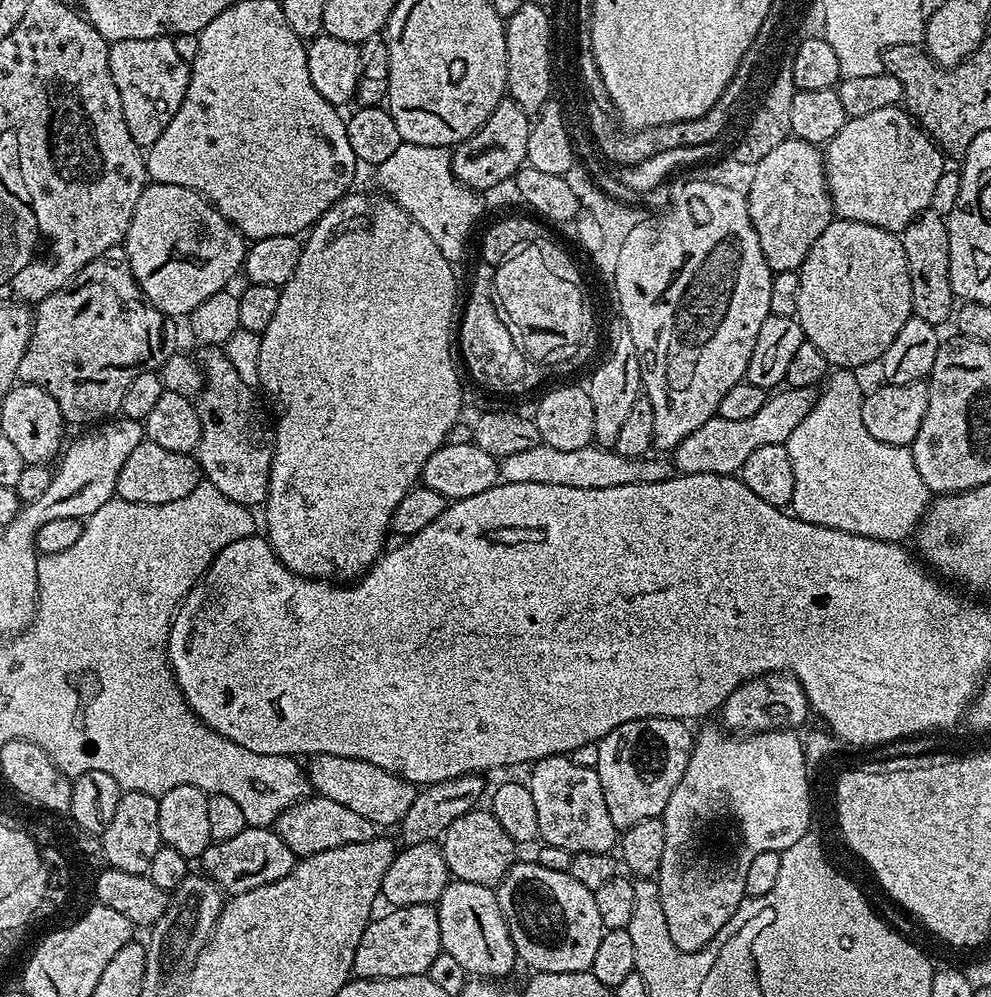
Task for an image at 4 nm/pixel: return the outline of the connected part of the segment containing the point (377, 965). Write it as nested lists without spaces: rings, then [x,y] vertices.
[[[430,904],[392,908],[385,916],[377,915],[362,934],[362,942],[358,942],[358,950],[354,954],[353,973],[365,980],[386,978],[410,978],[431,973],[436,959],[442,956],[442,930],[438,926],[438,914]]]

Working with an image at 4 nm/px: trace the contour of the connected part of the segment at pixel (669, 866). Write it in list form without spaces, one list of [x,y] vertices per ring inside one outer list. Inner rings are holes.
[[[712,724],[695,733],[690,762],[682,774],[682,782],[674,786],[674,794],[670,794],[670,802],[666,802],[662,817],[666,847],[662,849],[662,866],[658,873],[666,930],[670,930],[670,942],[674,942],[680,952],[697,952],[706,947],[718,934],[718,930],[730,922],[734,910],[738,910],[746,898],[743,879],[736,878],[729,882],[728,888],[720,888],[728,868],[724,864],[716,864],[716,852],[708,841],[715,834],[716,828],[724,828],[733,820],[748,854],[782,853],[794,846],[794,842],[809,835],[811,828],[808,827],[812,824],[812,792],[808,789],[810,764],[804,754],[804,741],[796,735],[792,730],[777,730],[753,732],[737,738],[723,727],[715,728]]]

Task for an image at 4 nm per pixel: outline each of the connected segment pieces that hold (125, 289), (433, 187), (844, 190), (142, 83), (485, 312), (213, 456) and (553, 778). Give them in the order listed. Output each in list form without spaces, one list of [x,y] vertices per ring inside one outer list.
[[[122,246],[111,248],[86,262],[74,278],[35,305],[30,342],[26,354],[22,354],[22,362],[18,362],[17,381],[46,390],[58,402],[58,410],[62,410],[69,425],[92,426],[107,421],[120,412],[127,387],[140,374],[157,367],[162,356],[160,335],[164,332],[164,323],[162,313],[142,294],[130,270],[126,250]]]
[[[402,142],[386,162],[375,165],[374,172],[380,183],[379,191],[395,200],[414,222],[418,222],[418,226],[422,226],[422,230],[426,230],[426,234],[430,234],[430,238],[434,238],[434,246],[442,250],[444,257],[453,262],[459,261],[476,219],[484,212],[484,204],[471,188],[456,181],[451,151],[438,146]]]
[[[900,106],[851,117],[823,153],[835,215],[897,234],[931,205],[934,185],[946,170],[945,153]]]
[[[167,36],[118,40],[109,47],[110,74],[122,98],[122,114],[130,130],[130,138],[147,150],[162,138],[162,130],[170,126],[170,118],[178,114],[182,98],[186,98],[190,64],[174,50],[174,40]]]
[[[485,262],[478,264],[476,273],[472,276],[472,293],[465,304],[463,301],[458,316],[458,356],[463,371],[472,375],[474,383],[481,384],[492,392],[501,392],[504,396],[520,396],[545,383],[540,377],[540,362],[524,356],[522,350],[518,350],[508,325],[502,322],[500,310],[496,307],[493,265]]]
[[[208,346],[203,352],[205,382],[194,400],[202,434],[200,447],[194,456],[207,483],[218,486],[226,498],[255,509],[268,499],[274,428],[271,423],[264,424],[264,412],[256,401],[257,393],[246,386],[242,378],[238,378],[238,370],[234,370],[224,351],[216,346]]]
[[[547,756],[531,765],[532,773],[526,777],[530,794],[534,794],[534,807],[538,814],[539,839],[552,848],[561,848],[567,854],[577,852],[612,852],[618,844],[618,830],[610,822],[602,782],[595,767],[579,764],[576,758]]]

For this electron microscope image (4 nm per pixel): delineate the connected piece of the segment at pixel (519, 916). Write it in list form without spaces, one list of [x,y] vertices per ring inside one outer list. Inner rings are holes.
[[[517,862],[495,885],[498,906],[508,923],[510,938],[519,963],[529,964],[529,969],[537,972],[586,972],[594,962],[598,942],[602,942],[606,929],[598,912],[595,894],[582,882],[574,882],[567,870],[547,868],[544,864],[523,864]]]

